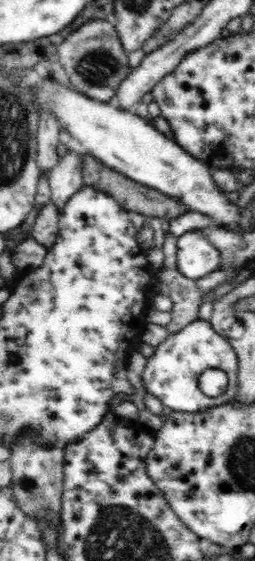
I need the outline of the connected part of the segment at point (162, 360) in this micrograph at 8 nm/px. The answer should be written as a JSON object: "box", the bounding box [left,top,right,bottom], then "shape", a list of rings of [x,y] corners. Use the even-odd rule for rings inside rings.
{"box":[142,319,238,413],"shape":[[[196,319],[178,333],[170,334],[155,347],[154,355],[147,359],[142,378],[146,393],[157,397],[163,406],[173,411],[197,413],[232,402],[237,394],[238,358],[229,342],[216,333],[209,322]],[[205,369],[220,369],[228,376],[228,389],[220,397],[210,398],[198,387],[198,378]]]}

